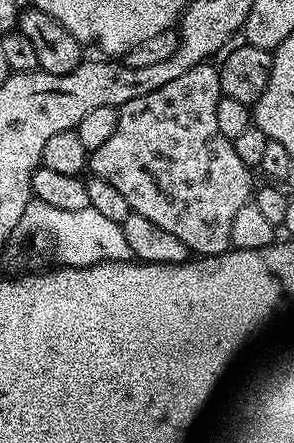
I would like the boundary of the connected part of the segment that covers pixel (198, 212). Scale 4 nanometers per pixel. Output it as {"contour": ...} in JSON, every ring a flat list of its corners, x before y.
{"contour":[[201,62,188,68,184,76,176,76,176,80,156,88,156,92,136,96,136,100,128,100,128,104,118,107,116,130,100,148,88,154,88,170,93,177,108,180,108,184,128,200,133,213,152,220,152,224,164,228,164,232,172,232,172,236,184,240,198,256,223,254,231,249,232,219,238,208,251,201,256,186,250,175,253,174,251,167,240,160,232,139,224,136,216,125,216,104,223,96,218,66]]}

